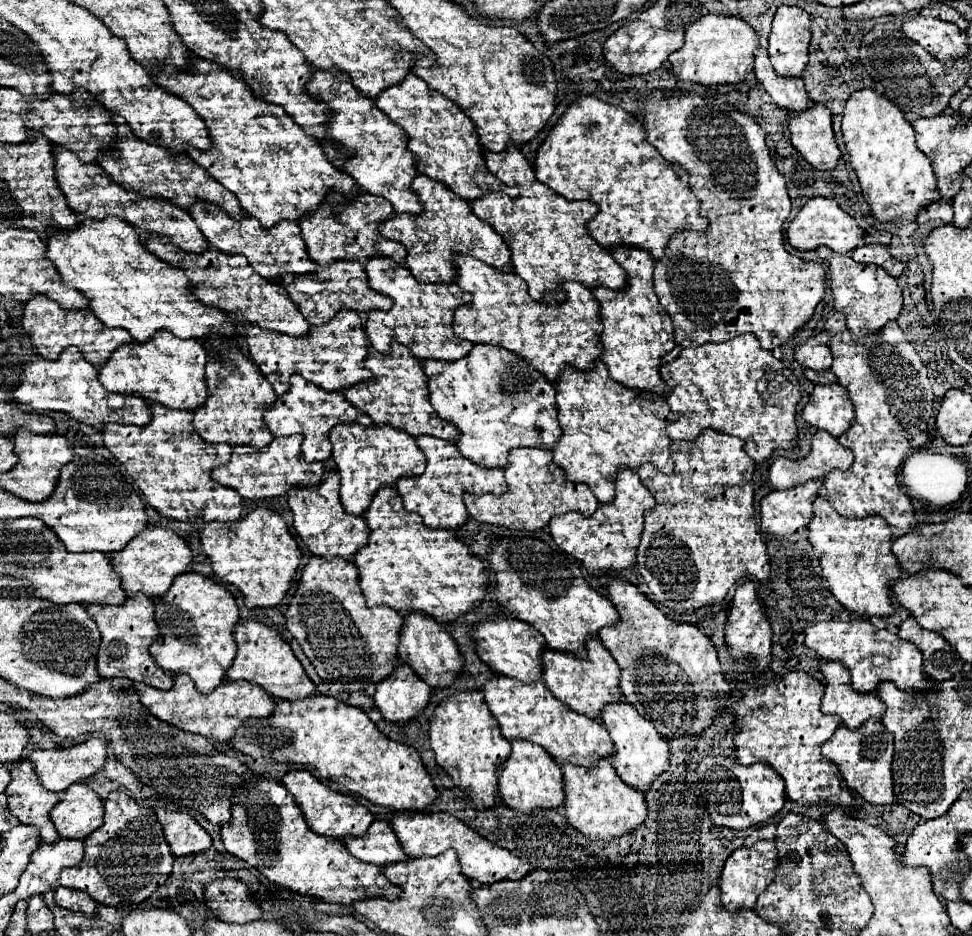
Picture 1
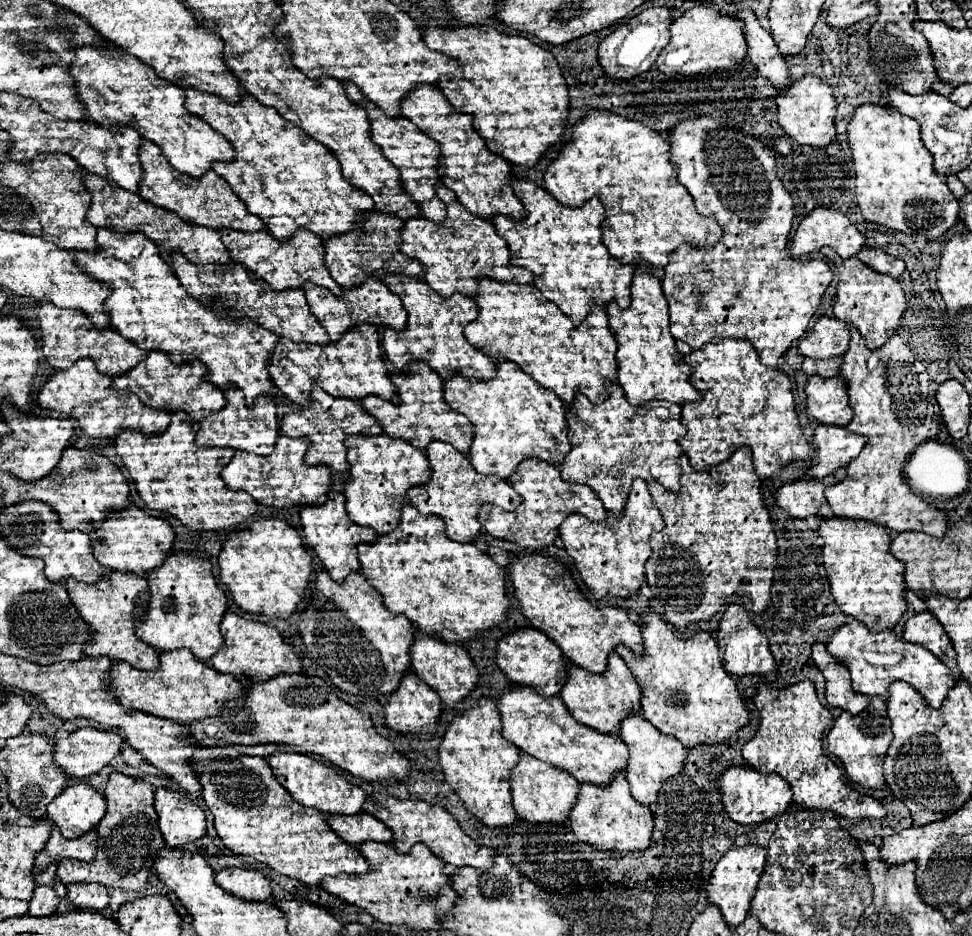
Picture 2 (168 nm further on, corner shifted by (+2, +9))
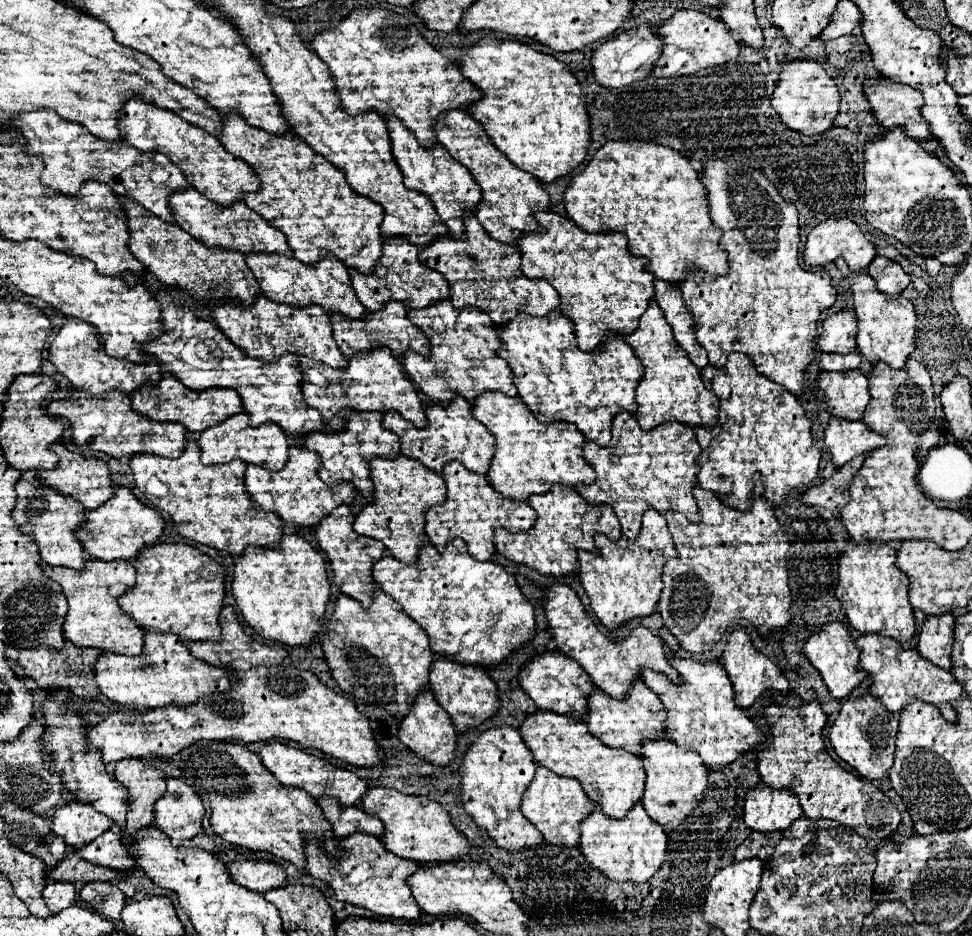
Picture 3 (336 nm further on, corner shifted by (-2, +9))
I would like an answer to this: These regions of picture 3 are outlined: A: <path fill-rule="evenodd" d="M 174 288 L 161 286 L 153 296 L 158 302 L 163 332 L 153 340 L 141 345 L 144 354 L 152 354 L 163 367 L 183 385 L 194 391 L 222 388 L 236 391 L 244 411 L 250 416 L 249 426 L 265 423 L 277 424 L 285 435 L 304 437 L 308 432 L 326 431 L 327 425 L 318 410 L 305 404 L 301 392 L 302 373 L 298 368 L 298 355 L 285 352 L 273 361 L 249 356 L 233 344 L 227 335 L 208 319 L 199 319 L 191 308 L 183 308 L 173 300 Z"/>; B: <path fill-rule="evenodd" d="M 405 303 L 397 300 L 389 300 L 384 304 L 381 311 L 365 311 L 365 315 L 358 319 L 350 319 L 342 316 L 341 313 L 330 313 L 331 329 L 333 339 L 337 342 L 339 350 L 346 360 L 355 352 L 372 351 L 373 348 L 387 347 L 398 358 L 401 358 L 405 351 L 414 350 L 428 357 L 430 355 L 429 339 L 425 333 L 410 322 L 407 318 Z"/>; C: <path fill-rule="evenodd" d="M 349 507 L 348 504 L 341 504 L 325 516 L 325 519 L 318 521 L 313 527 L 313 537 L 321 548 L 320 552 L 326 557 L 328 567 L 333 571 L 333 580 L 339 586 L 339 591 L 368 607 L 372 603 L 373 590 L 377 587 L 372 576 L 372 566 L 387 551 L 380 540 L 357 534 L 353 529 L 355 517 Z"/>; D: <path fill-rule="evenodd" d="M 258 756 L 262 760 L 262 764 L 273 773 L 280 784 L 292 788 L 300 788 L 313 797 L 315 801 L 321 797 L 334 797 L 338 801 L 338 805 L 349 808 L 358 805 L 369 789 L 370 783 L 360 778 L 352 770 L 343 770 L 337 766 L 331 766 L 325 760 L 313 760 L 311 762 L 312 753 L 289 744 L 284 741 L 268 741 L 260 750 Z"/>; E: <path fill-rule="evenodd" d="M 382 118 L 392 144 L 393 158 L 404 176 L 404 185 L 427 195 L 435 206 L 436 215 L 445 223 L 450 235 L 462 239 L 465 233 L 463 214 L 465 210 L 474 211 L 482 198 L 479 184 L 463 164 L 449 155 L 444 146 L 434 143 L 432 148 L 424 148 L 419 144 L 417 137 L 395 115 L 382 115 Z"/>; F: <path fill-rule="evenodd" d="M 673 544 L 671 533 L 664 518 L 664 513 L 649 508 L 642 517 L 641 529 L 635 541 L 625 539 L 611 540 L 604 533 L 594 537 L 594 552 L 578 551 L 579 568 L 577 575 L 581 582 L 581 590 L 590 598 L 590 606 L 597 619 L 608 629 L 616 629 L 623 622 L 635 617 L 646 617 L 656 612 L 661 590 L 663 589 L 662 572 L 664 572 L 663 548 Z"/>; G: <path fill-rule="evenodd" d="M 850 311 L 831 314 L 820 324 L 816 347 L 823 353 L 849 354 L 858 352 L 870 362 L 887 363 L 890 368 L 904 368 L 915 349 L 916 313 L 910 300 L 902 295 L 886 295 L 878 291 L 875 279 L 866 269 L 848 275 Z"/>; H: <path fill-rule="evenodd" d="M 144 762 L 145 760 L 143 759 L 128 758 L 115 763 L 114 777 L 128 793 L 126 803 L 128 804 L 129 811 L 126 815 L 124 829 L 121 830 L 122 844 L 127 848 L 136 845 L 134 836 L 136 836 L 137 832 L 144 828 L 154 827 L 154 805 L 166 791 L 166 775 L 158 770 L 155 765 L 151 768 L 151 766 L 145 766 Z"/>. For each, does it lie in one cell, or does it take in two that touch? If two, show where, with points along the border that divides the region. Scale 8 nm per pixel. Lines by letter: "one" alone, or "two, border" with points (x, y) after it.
A: one
B: one
C: one
D: one
E: one
F: one
G: two, border (851, 309), (857, 328), (855, 344), (858, 351)
H: one

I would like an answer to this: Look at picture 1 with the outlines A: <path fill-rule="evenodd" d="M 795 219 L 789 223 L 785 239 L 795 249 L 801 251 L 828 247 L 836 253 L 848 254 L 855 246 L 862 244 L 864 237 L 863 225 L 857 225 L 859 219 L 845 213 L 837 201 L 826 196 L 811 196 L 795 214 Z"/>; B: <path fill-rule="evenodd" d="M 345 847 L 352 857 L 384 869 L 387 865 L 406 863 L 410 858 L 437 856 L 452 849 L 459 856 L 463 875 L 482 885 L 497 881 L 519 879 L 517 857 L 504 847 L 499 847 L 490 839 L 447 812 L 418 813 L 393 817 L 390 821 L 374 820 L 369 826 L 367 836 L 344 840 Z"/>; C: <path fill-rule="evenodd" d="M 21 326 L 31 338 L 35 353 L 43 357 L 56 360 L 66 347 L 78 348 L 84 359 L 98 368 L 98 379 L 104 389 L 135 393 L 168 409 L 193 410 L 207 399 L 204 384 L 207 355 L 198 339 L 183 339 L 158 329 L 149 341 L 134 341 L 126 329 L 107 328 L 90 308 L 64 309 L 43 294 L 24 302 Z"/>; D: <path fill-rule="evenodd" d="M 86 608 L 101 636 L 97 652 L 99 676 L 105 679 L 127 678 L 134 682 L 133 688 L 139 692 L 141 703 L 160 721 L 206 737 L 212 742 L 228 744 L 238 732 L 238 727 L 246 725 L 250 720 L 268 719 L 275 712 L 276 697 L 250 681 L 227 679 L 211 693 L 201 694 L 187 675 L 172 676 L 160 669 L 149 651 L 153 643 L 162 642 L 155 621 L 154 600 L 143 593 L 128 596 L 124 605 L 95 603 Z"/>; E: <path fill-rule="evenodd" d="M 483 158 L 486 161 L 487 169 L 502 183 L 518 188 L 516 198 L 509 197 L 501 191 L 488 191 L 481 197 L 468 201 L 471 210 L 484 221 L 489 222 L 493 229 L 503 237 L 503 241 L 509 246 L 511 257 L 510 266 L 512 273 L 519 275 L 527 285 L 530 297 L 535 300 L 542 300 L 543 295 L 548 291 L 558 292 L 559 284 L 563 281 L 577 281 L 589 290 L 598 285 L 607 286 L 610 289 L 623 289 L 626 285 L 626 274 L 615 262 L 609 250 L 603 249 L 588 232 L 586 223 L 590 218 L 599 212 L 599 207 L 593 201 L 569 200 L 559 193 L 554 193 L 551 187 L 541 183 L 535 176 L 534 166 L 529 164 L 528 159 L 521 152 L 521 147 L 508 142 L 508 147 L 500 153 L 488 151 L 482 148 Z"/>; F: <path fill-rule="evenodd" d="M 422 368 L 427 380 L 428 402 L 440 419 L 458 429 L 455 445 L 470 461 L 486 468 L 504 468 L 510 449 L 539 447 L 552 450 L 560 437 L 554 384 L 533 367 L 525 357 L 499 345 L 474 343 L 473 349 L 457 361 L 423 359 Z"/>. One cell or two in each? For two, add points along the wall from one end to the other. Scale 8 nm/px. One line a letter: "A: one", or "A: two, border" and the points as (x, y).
A: one
B: two, border (390, 821), (392, 831), (402, 850), (409, 858)
C: two, border (132, 340), (121, 344), (98, 368)
D: two, border (174, 676), (174, 682), (167, 690), (160, 690), (142, 681), (134, 682)
E: one
F: one

